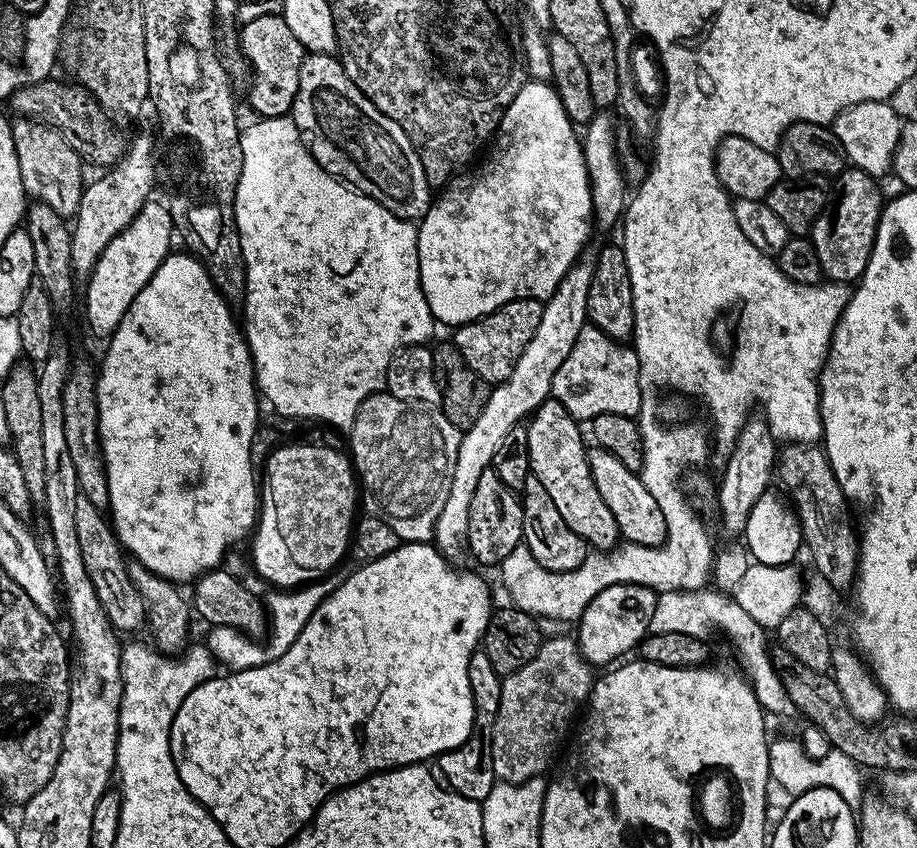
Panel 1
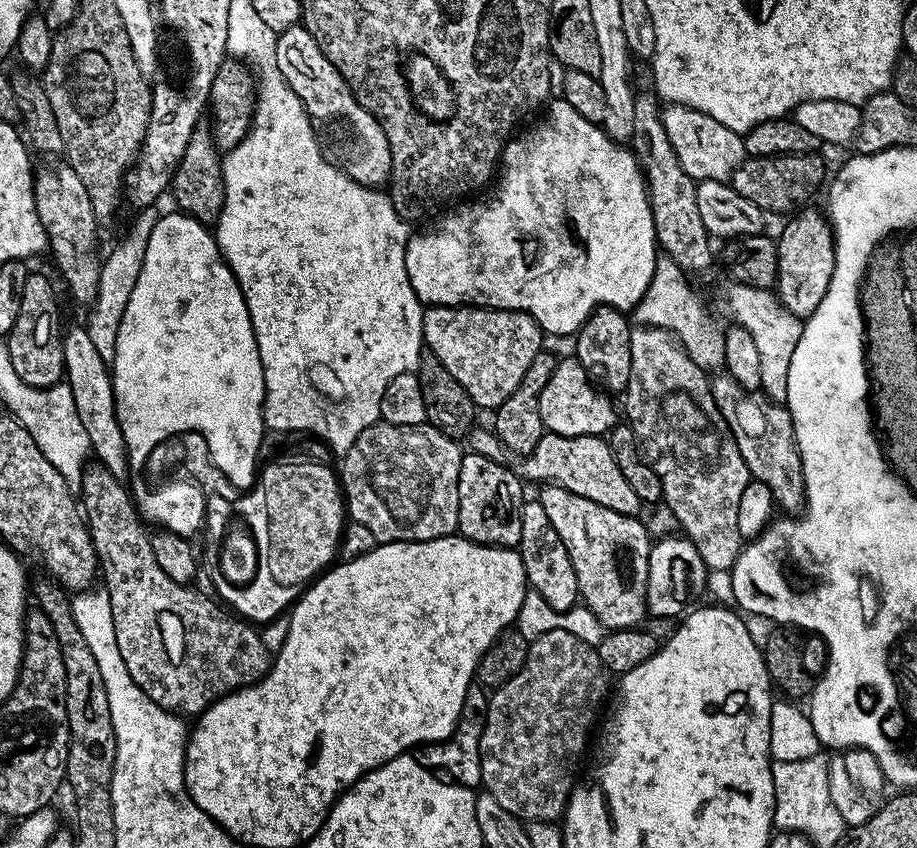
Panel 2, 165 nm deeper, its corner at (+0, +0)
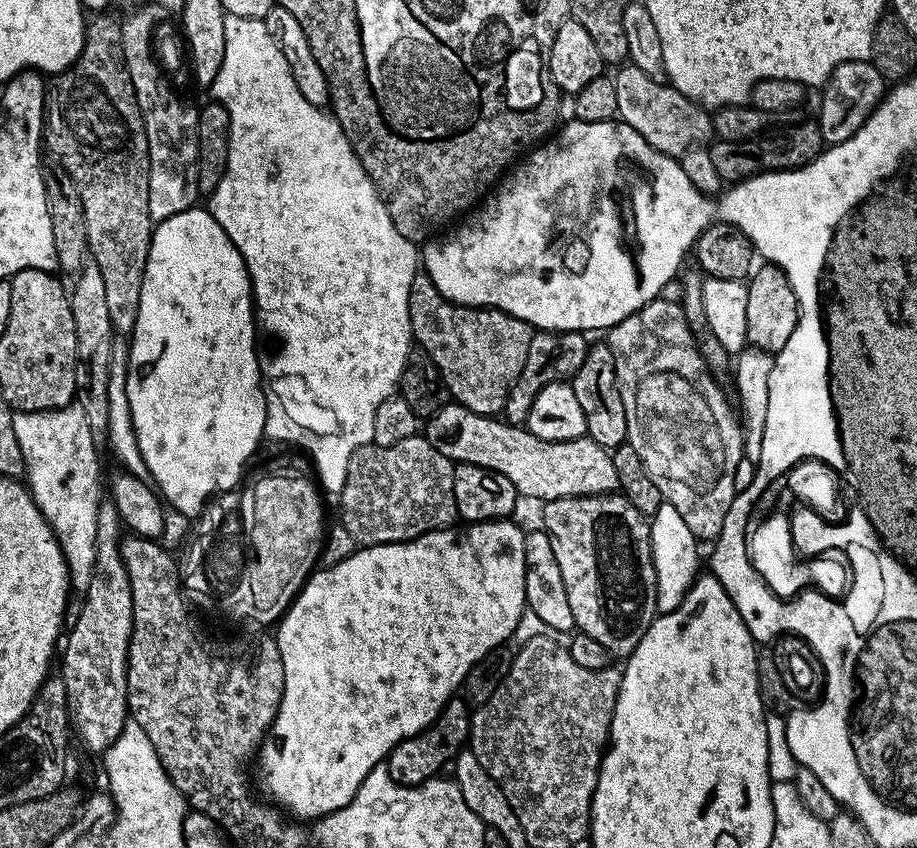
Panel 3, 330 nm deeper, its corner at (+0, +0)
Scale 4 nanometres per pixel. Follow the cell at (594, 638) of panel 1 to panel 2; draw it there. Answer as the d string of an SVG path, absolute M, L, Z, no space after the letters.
M669 534L657 539L652 546L651 554L648 555L649 567L647 578L647 608L653 619L672 620L672 617L679 617L688 607L691 598L703 594L707 589L707 581L710 575L709 569L702 562L701 555L692 541L680 534Z

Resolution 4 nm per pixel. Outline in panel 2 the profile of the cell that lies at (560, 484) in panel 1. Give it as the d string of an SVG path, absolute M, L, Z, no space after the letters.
M545 484L539 489L538 499L542 510L550 517L554 530L558 530L558 538L566 546L570 558L574 562L574 574L578 574L578 590L580 600L596 615L596 620L608 630L618 628L634 628L643 625L644 618L649 615L647 608L647 578L649 560L653 541L649 529L643 519L634 516L623 516L614 510L606 510L606 506L598 506L598 502L590 502L590 498L582 498L570 490L557 484Z

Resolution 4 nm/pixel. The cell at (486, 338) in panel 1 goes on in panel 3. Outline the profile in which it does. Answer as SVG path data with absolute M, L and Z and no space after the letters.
M420 270L414 282L410 282L410 326L413 341L430 354L434 366L438 366L446 382L449 397L455 403L483 416L503 413L504 400L526 362L526 350L530 350L530 338L534 331L532 325L496 308L468 308L465 304L455 304L436 289L427 272Z

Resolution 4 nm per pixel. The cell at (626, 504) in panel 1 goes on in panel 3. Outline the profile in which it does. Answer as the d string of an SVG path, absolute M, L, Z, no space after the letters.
M449 402L433 416L427 417L422 434L448 460L456 464L486 466L506 474L521 497L547 502L567 496L606 496L619 489L618 470L614 470L612 453L598 446L587 435L577 440L550 442L530 434L527 427L509 424L496 416L483 416L466 406Z

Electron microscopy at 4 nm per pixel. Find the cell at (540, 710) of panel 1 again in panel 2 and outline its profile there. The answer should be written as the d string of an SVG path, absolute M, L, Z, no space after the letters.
M559 628L558 630L550 630L544 632L528 645L528 653L526 654L526 662L522 666L522 670L518 670L518 674L514 674L514 678L510 678L510 682L506 682L501 688L495 689L488 697L488 713L486 714L486 722L484 723L484 733L480 739L480 761L482 762L482 778L480 783L483 791L490 793L494 798L498 798L498 802L502 802L505 810L510 810L510 814L514 814L521 822L531 822L534 820L547 820L556 822L563 817L564 807L568 804L568 795L572 793L572 786L577 779L576 772L576 755L587 749L590 744L590 736L588 740L588 731L597 723L596 711L600 708L600 703L604 700L604 695L609 695L610 684L608 688L608 679L610 673L600 661L597 649L591 644L588 645L582 637L576 636L575 631L567 632Z

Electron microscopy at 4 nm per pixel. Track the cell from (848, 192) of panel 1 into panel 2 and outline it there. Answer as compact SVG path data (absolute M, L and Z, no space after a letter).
M812 206L805 207L789 215L780 236L775 237L778 270L774 291L780 298L781 306L789 308L795 316L801 318L811 318L814 310L818 310L818 302L822 302L830 286L836 265L836 249L830 228L825 217L821 213L820 216Z

